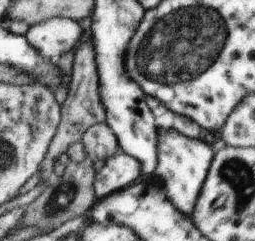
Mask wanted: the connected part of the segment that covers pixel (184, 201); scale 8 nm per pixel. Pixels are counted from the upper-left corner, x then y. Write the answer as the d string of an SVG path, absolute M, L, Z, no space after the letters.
M160 128L158 133L158 162L155 176L162 179L165 195L173 207L177 208L184 216L190 217L194 214L194 207L197 207L198 197L208 176L215 153L212 147L204 141L189 139L178 134L172 128Z

